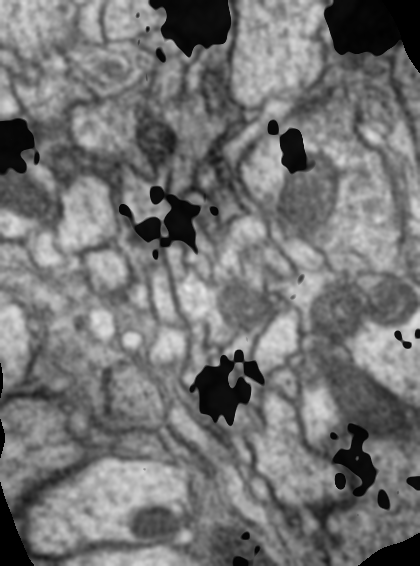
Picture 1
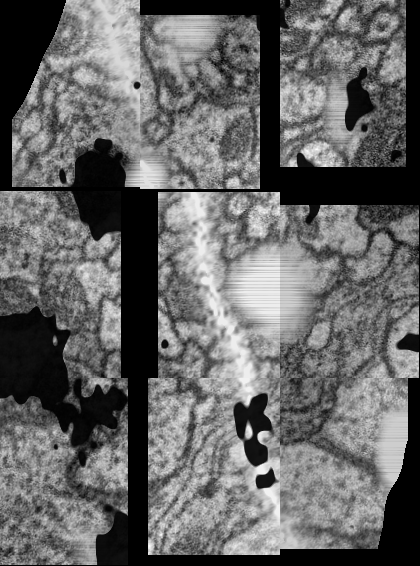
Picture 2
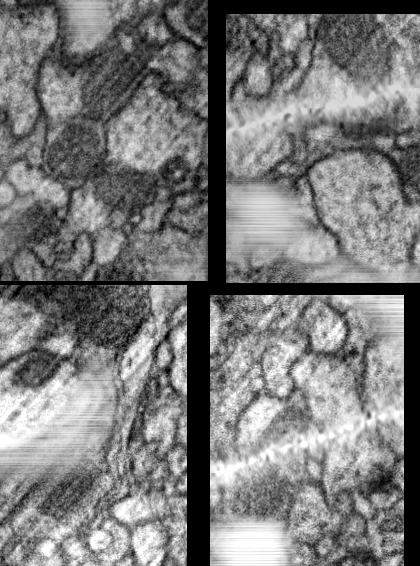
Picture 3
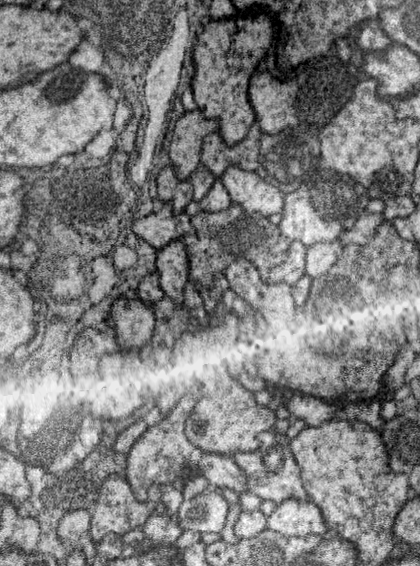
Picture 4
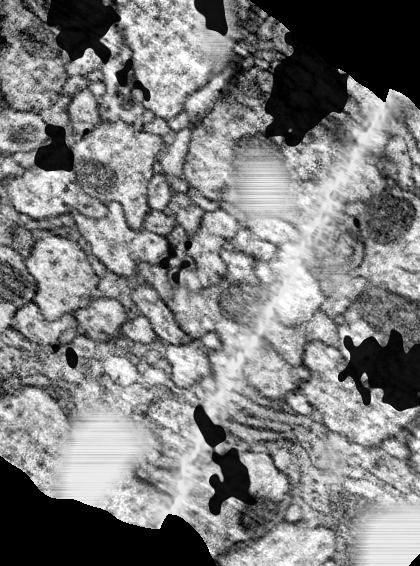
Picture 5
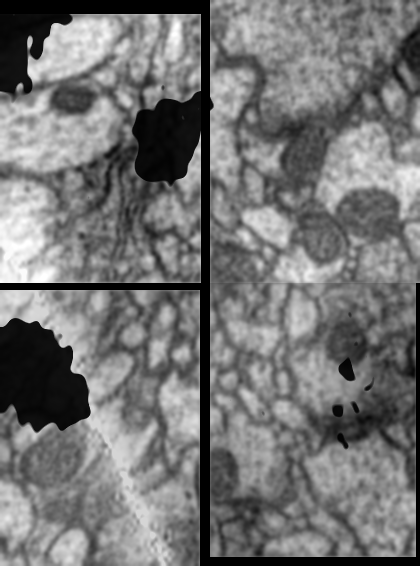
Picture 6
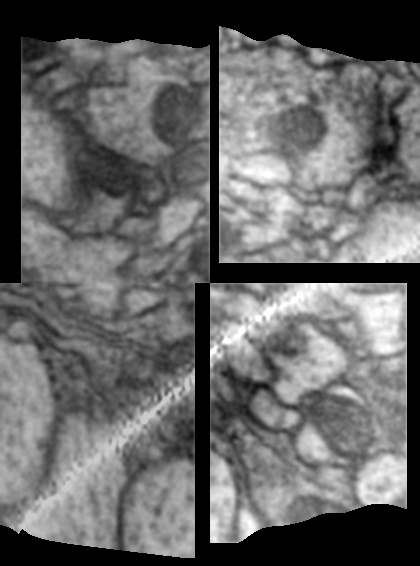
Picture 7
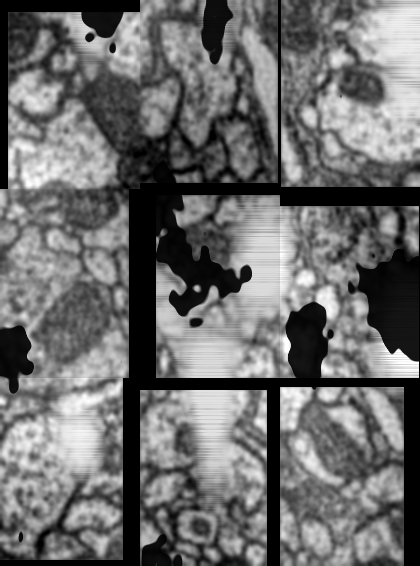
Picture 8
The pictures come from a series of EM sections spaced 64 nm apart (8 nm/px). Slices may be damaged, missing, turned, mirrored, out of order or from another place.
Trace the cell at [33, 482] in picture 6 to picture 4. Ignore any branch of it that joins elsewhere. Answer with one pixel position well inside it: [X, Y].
[56, 430]

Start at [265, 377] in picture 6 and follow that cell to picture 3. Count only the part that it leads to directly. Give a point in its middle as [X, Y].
[280, 62]

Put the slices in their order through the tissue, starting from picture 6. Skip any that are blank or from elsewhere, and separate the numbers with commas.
6, 7, 2, 5, 1, 8, 4, 3

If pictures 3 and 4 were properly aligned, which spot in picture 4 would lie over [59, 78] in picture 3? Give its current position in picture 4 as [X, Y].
[273, 81]

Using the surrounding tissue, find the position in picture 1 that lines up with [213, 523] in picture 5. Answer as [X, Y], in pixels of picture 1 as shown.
[111, 515]

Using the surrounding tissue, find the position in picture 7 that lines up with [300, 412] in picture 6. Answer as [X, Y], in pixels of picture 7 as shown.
[366, 181]

